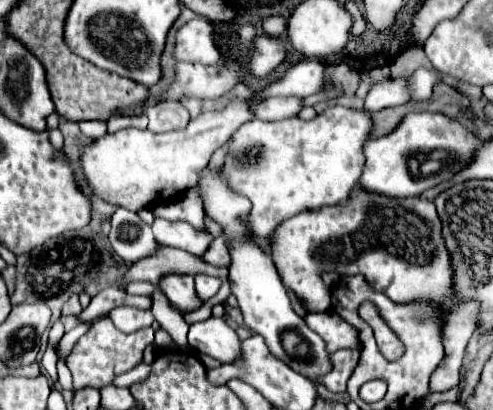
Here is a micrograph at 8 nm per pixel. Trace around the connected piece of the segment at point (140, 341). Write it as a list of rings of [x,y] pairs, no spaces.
[[[96,318],[92,322],[92,328],[72,346],[72,350],[66,358],[66,365],[72,373],[74,390],[84,390],[85,387],[102,388],[102,386],[108,386],[114,376],[128,372],[130,368],[138,366],[142,360],[144,348],[152,342],[154,342],[154,330],[152,328],[142,328],[138,332],[124,334],[112,324],[110,318]]]

